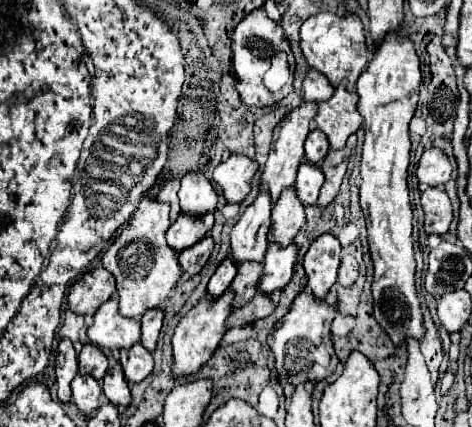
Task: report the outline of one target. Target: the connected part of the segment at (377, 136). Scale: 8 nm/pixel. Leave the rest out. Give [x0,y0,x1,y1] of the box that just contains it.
[357,33,423,343]

